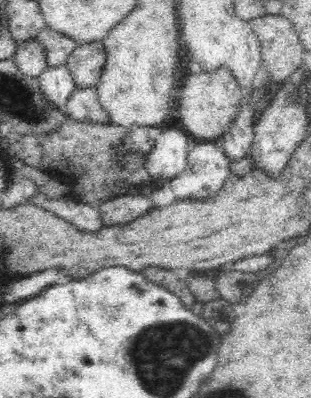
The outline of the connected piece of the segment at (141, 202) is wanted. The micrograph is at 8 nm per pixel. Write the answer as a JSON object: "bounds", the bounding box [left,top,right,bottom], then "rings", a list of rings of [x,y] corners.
{"bounds":[99,194,154,225],"rings":[[[121,194],[105,200],[99,208],[103,225],[127,225],[153,209],[154,203],[142,194]]]}

